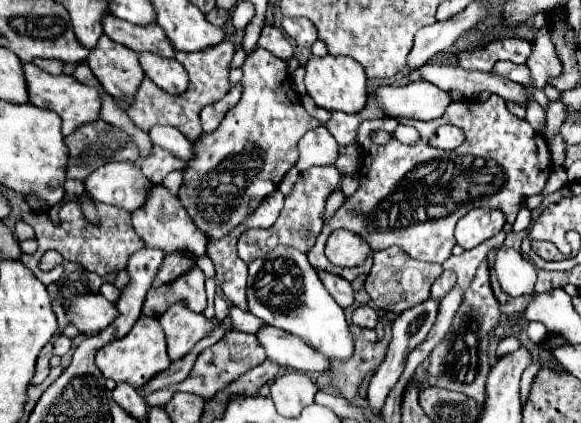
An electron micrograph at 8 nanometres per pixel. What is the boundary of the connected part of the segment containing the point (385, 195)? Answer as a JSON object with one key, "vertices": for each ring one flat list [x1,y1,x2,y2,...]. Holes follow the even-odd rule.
{"vertices":[[491,95,487,101,453,101,445,115,433,121,423,121,419,127,419,133,423,135,423,141,419,141,417,145,403,145,401,141,397,141,395,137,391,137,389,143,385,145,375,145,371,141,371,131,375,129,385,129,385,131,395,131,399,125,399,121,393,119,373,119,373,121,363,121,357,133,357,143,365,149,365,159,363,159,363,167,359,171,361,183,359,189,355,191,355,195,351,195,337,211,335,215,329,219,329,223,323,227,321,235,317,237,315,247,307,253,309,263,317,269,317,271,325,271,325,273,333,273,339,277,345,277,349,283,355,281,359,275,367,275,371,265,373,265,373,255,367,255,367,259,363,261,361,267,353,267,353,269,341,269,335,267,333,263,329,263,329,259,325,257,325,243,329,239,329,235,337,229,347,229,355,235,359,235,369,247,371,251,381,251,387,249,391,245,403,247,403,251,419,261,431,261,431,263,443,263,449,255,451,249,455,245,455,237,453,237,453,229,455,223,471,209,475,207,487,207,487,209,499,209,503,211,507,223,513,223,517,211,521,209,521,203,531,197,531,195,539,195,543,193,547,179,551,175,549,167,551,167,551,155,549,155,549,147,547,141,541,133,537,133,525,119,515,117,513,113,507,111,505,101,497,95],[439,125,457,125,459,129,463,129,465,133,465,141,455,149,455,151,441,151,441,149,433,149,429,147,429,135,439,127],[395,205,395,225,389,225,389,221,393,219,391,215,391,207]]}

